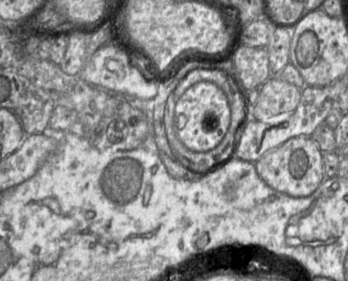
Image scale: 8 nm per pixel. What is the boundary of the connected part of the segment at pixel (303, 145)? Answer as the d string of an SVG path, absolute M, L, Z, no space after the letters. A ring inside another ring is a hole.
M297 136L265 153L255 162L260 178L272 189L290 197L308 197L325 180L323 152L311 136Z

